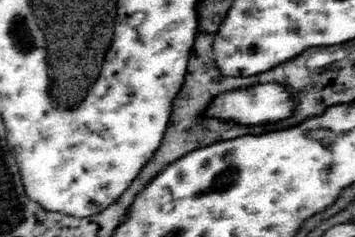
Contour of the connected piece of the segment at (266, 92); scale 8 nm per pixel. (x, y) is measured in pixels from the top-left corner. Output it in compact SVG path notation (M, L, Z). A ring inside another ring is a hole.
M267 83L267 85L255 85L251 89L235 89L235 91L223 93L213 99L207 113L211 113L211 117L219 117L225 121L237 121L243 125L261 125L261 123L285 119L293 113L293 109L295 109L295 101L293 101L291 91L285 85Z

